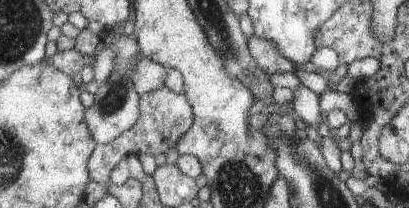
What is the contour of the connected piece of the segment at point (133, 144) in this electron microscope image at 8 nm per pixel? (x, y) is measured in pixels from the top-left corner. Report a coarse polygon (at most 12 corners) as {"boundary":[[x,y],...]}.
{"boundary":[[186,93],[142,95],[137,124],[91,155],[109,186],[129,155],[165,154],[195,122]]}

